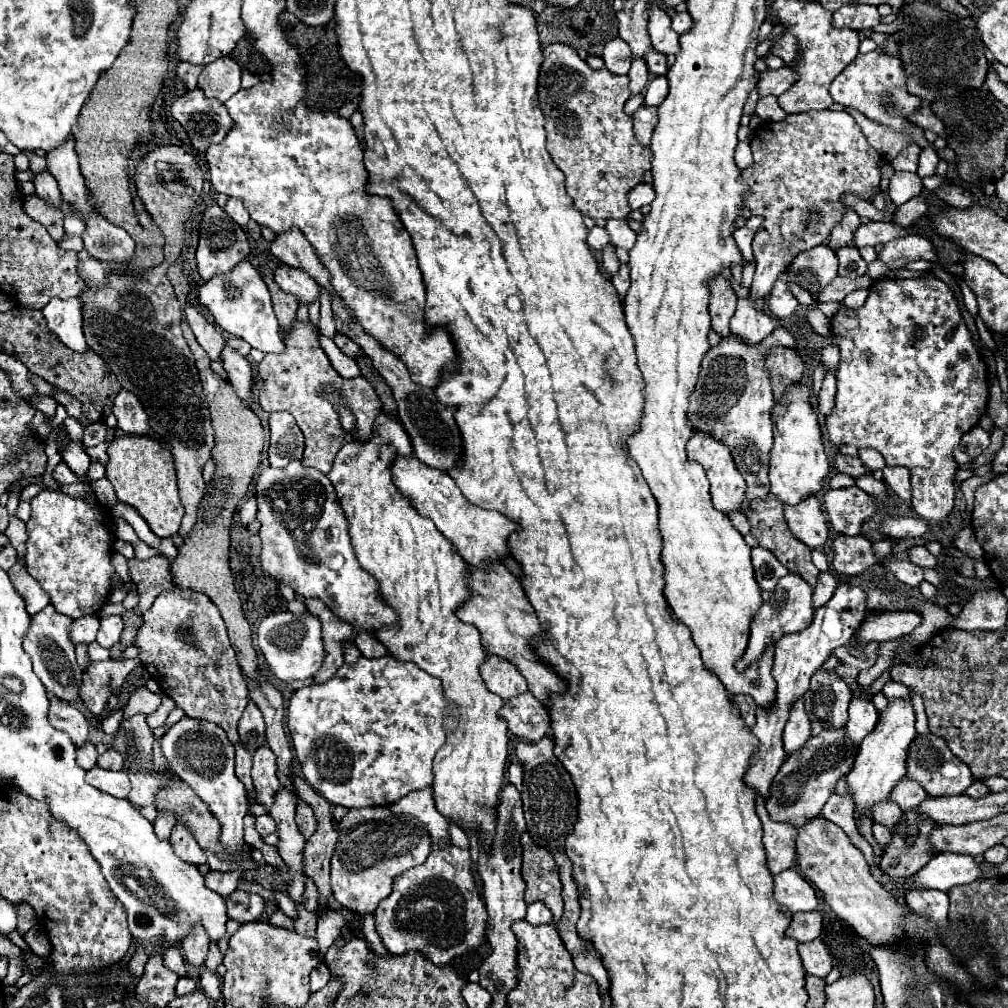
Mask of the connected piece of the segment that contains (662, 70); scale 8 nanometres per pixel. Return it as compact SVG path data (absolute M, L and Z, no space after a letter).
M654 49L648 51L648 57L646 59L646 65L648 65L648 71L652 75L666 75L666 57L662 53L656 53Z

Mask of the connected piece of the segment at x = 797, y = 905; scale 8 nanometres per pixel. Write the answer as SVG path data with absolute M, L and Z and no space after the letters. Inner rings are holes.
M786 869L774 877L774 899L792 913L814 911L818 905L814 887L796 869Z

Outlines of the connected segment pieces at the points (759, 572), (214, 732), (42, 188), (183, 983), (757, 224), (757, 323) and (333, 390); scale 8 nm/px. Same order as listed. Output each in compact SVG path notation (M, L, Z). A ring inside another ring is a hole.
M764 547L752 549L752 565L754 565L754 577L762 589L774 589L776 583L788 573L784 565Z
M184 717L164 733L160 745L164 757L170 761L170 771L188 783L220 821L220 843L224 849L230 855L248 855L248 845L244 841L244 815L248 811L248 799L244 785L234 775L234 747L228 743L224 729L210 721Z
M40 171L40 173L34 173L34 189L36 189L36 195L46 199L50 205L60 205L62 203L62 197L60 197L60 189L56 185L56 179L48 173L48 171Z
M182 977L176 985L176 995L188 995L198 987L198 981L192 977Z
M748 217L748 221L746 221L746 225L744 227L740 227L740 229L736 229L732 235L734 235L734 241L736 241L736 245L738 245L738 249L740 249L740 253L742 253L742 257L744 257L744 261L754 261L754 255L752 255L752 239L754 239L754 235L758 233L758 229L762 227L762 219L760 217Z
M750 297L748 299L738 299L736 313L732 315L732 321L730 321L730 331L734 335L740 335L742 339L746 339L750 345L760 343L766 335L770 335L779 326L789 329L795 326L795 323L792 321L789 321L786 325L780 323L770 313L756 309L756 305L752 305Z
M296 319L296 325L292 325L292 333L282 333L282 337L286 343L284 353L264 355L264 359L258 363L260 383L254 383L252 393L256 395L262 411L288 411L294 415L306 439L302 463L328 473L332 469L336 453L344 443L360 441L360 435L364 435L364 441L372 437L376 415L382 413L382 403L372 383L368 383L364 377L344 379L332 369L326 353L320 347L318 331L312 321ZM342 403L346 403L346 417L352 419L352 423L346 425L346 431L340 421L340 413L344 407Z

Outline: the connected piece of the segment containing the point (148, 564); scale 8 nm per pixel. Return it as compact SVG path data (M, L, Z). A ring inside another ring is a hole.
M156 555L152 559L140 561L140 559L130 559L130 575L132 581L138 587L140 597L144 599L142 605L138 605L134 611L142 615L142 609L148 609L152 601L156 599L158 593L166 591L172 587L172 575L170 575L170 561Z

